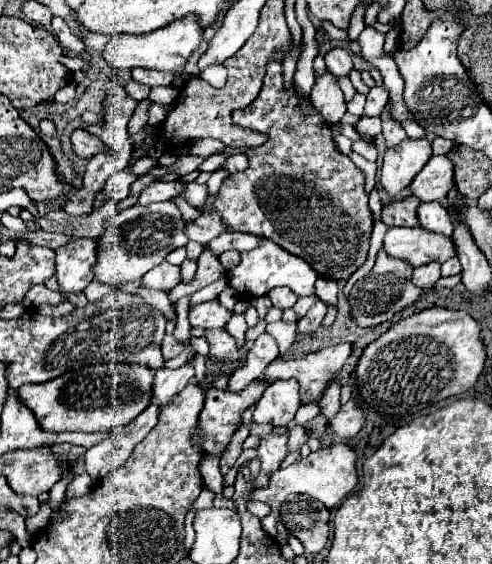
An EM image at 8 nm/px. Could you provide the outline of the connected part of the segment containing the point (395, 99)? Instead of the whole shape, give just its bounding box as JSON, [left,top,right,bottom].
[358,26,410,124]

